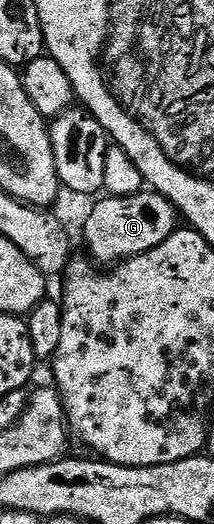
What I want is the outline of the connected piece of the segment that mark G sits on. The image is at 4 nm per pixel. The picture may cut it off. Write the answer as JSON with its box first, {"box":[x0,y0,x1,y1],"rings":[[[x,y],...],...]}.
{"box":[85,190,178,266],"rings":[[[142,190],[130,196],[106,195],[104,199],[96,201],[98,204],[90,210],[85,220],[85,244],[90,252],[88,255],[98,265],[113,266],[131,256],[155,250],[155,246],[167,242],[167,238],[178,231],[178,210],[160,192]]]}

